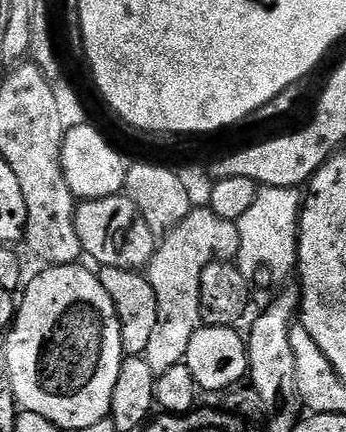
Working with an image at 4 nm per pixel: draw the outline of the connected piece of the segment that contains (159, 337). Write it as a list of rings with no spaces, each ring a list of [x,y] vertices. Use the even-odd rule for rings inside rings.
[[[205,205],[190,211],[183,221],[179,221],[179,225],[175,225],[175,229],[167,232],[158,242],[147,268],[149,284],[151,289],[155,289],[157,324],[143,356],[153,371],[160,373],[184,363],[187,344],[202,326],[199,309],[201,271],[218,261],[236,260],[239,245],[236,223],[219,217]]]

